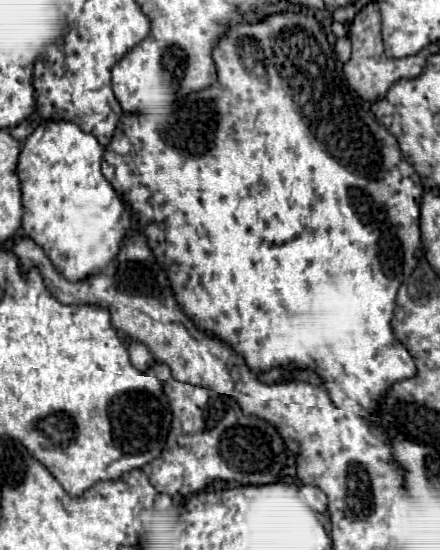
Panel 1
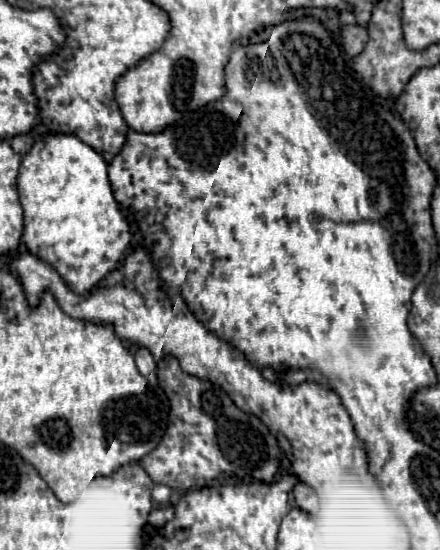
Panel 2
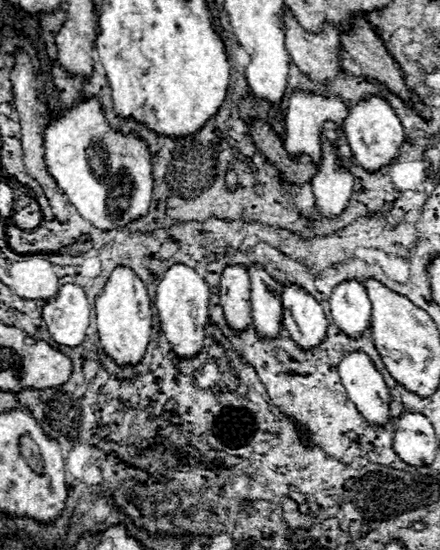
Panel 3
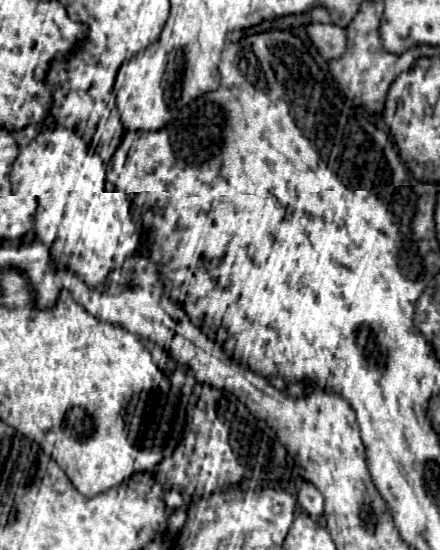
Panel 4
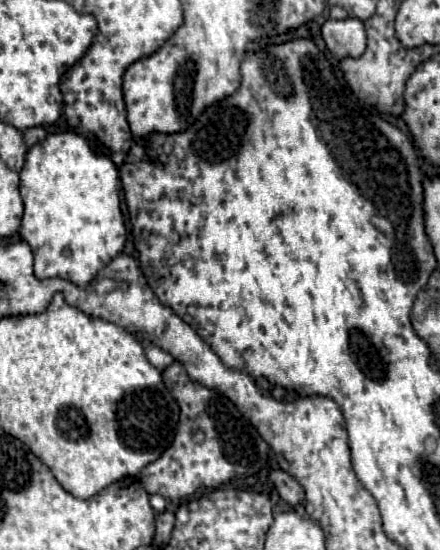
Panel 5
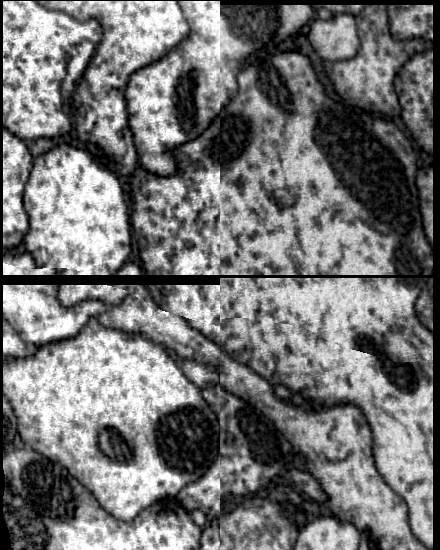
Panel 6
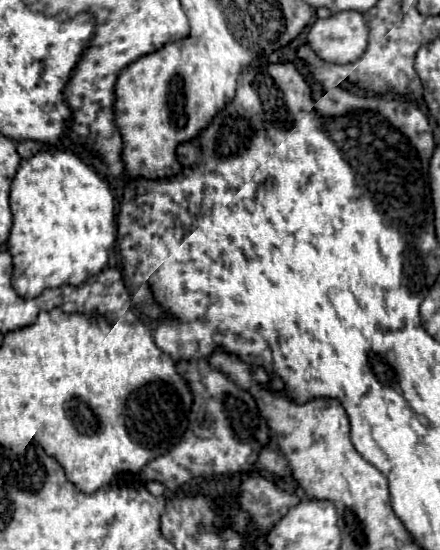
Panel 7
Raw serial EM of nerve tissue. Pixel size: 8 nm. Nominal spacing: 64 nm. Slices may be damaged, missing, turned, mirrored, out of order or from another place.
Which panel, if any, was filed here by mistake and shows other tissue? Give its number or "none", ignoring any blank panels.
3

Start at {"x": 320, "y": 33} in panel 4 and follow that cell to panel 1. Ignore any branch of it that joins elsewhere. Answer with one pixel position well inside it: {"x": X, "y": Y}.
{"x": 344, "y": 45}

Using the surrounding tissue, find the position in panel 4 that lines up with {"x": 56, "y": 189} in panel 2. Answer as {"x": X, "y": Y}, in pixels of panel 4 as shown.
{"x": 51, "y": 180}

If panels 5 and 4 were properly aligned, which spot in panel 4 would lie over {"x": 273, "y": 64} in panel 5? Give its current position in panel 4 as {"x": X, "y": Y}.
{"x": 254, "y": 64}

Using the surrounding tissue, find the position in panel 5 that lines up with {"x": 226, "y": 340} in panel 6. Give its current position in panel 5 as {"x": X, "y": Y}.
{"x": 203, "y": 330}

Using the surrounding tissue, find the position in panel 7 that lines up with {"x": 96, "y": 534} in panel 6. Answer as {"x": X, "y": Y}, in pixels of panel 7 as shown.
{"x": 58, "y": 505}

